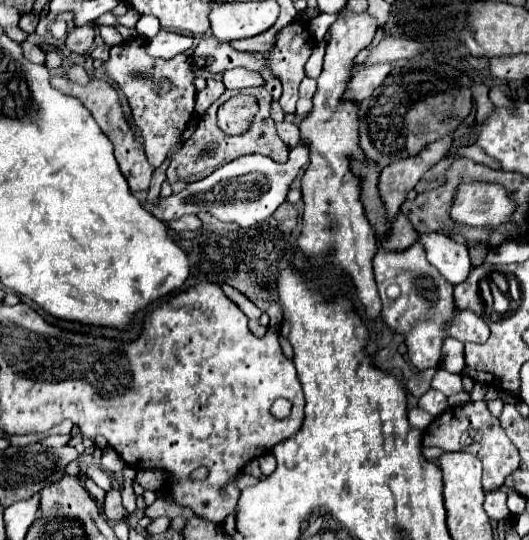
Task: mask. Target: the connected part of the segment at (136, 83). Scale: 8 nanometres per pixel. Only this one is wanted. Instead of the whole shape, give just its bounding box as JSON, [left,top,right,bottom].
[102,38,196,168]

